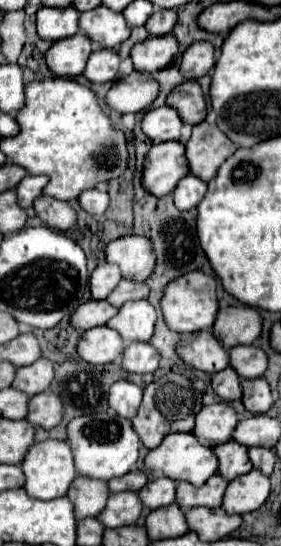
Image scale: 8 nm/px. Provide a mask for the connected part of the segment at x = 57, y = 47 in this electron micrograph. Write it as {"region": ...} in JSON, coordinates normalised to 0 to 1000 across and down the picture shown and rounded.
{"region":[[[278,57],[270,64],[199,75],[157,101],[171,126],[199,141],[278,141],[327,97],[320,71]]]}

